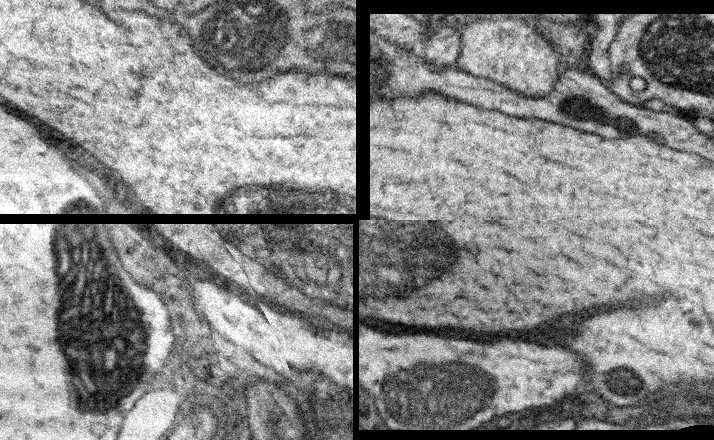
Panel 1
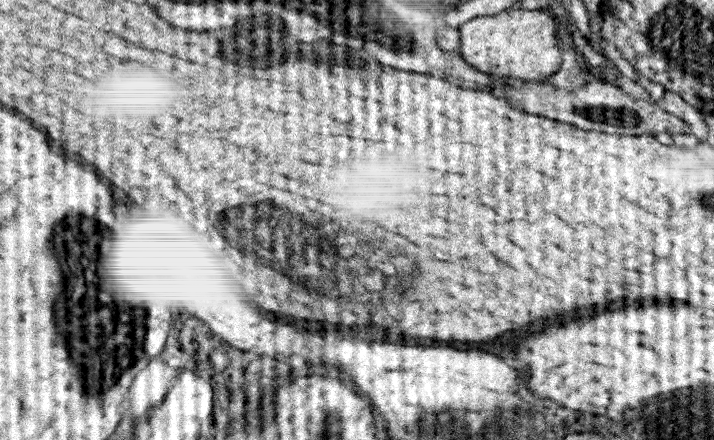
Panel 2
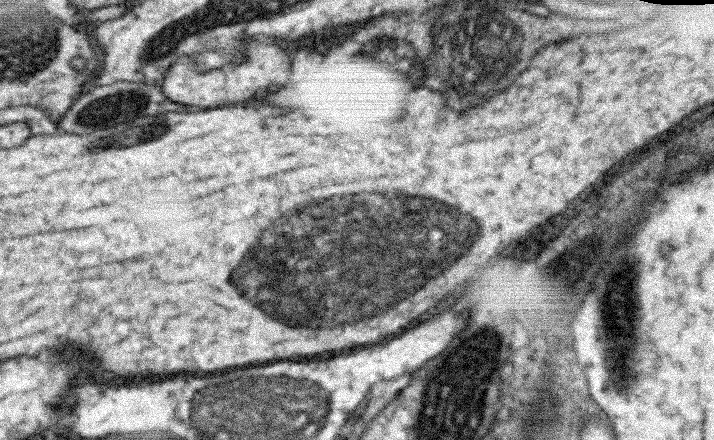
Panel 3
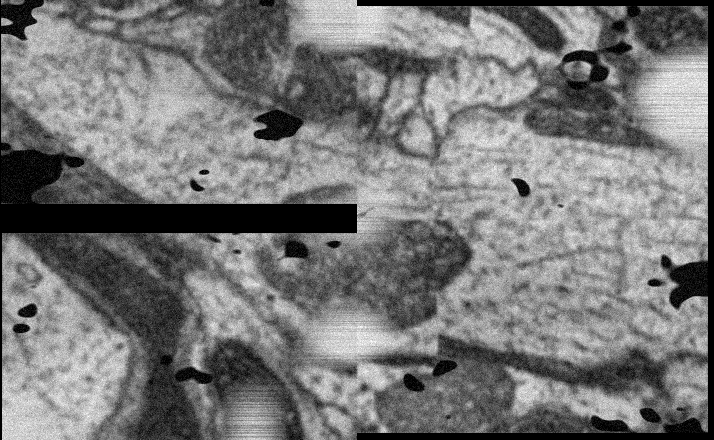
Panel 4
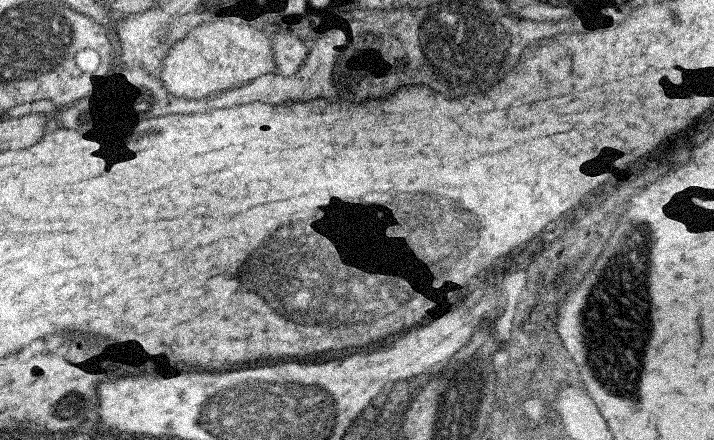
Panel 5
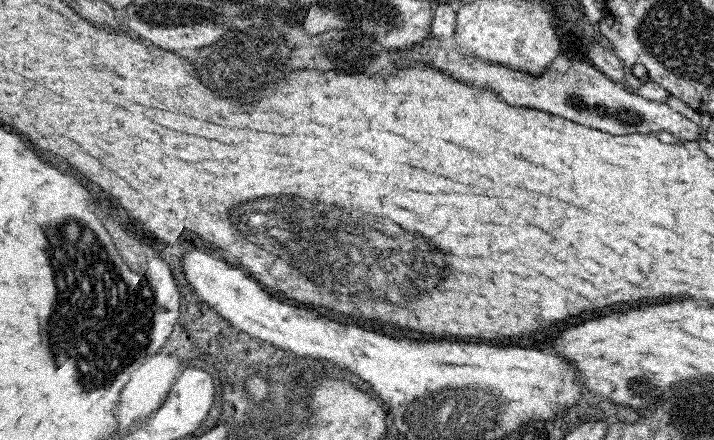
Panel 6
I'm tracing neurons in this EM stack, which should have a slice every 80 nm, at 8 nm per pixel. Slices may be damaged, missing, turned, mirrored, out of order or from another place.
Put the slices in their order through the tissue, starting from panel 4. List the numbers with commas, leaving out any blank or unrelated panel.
4, 3, 5, 1, 6, 2

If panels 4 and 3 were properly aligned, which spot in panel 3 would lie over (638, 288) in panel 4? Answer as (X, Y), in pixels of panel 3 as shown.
(62, 297)

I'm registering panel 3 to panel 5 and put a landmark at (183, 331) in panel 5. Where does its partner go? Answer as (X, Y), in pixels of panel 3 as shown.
(178, 331)

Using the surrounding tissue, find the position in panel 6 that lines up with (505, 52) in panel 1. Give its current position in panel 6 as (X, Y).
(497, 32)

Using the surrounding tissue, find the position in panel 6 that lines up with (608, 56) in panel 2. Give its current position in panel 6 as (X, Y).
(606, 50)

